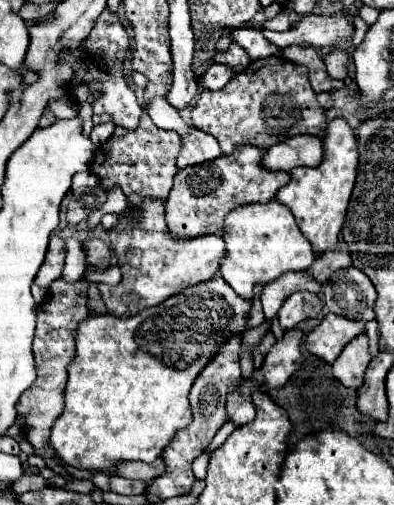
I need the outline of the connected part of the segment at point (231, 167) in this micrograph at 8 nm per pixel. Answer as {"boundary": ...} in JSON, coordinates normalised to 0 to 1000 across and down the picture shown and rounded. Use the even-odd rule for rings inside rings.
{"boundary":[[[604,289],[594,305],[548,313],[548,321],[518,329],[482,329],[452,337],[442,368],[421,396],[421,440],[437,471],[497,471],[518,463],[553,463],[579,420],[619,404],[675,404],[685,400],[711,368],[731,364],[726,341],[685,341],[660,329],[670,297]]]}

